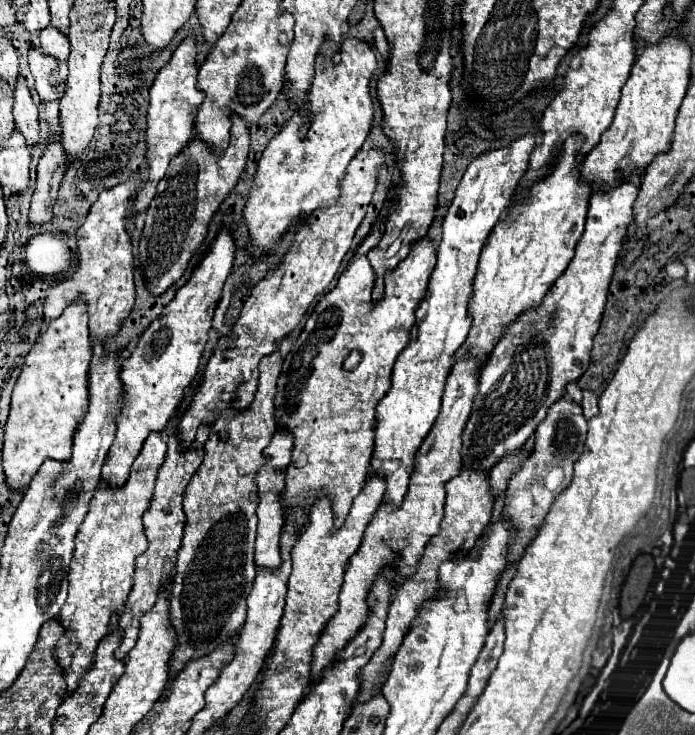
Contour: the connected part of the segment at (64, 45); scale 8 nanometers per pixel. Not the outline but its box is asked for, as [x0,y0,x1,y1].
[38,26,70,60]

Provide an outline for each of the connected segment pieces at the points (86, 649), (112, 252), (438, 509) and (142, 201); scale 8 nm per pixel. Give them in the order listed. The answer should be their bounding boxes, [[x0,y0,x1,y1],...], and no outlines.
[[56,432,166,694],[44,176,140,342],[312,356,480,682],[132,184,156,212]]

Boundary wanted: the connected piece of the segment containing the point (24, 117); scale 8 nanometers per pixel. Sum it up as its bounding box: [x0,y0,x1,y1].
[14,76,40,146]

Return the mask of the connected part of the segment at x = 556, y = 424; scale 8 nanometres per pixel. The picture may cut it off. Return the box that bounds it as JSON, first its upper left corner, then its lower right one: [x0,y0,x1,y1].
[504,396,586,564]

